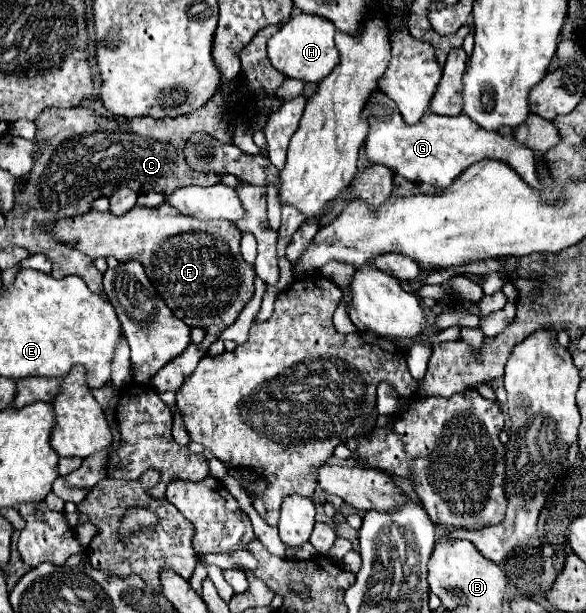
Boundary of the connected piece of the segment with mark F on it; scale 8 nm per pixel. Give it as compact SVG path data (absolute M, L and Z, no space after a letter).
M135 205L125 215L87 211L85 215L57 219L45 229L57 243L61 241L91 259L115 255L119 261L139 261L173 315L189 327L205 329L203 343L207 347L219 339L223 329L235 323L255 293L255 271L241 257L241 231L231 221L185 217L171 205L159 205L155 209Z

